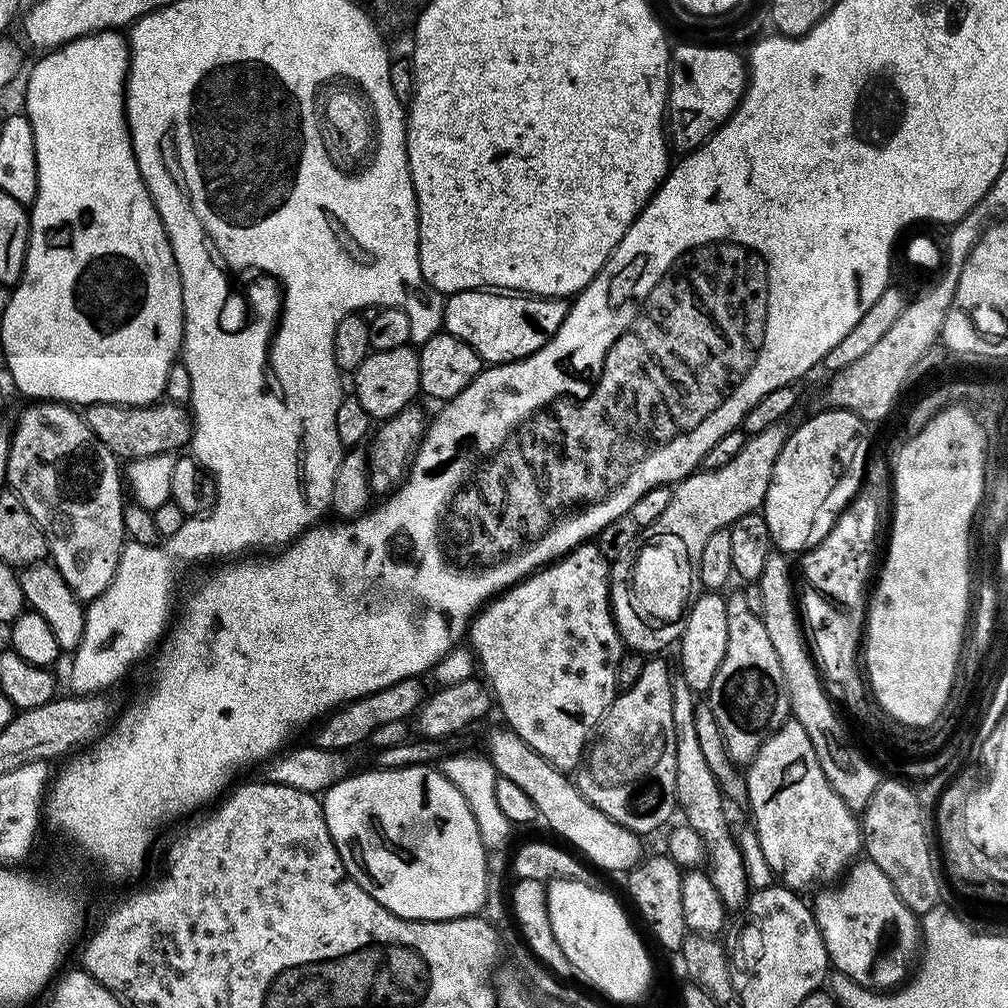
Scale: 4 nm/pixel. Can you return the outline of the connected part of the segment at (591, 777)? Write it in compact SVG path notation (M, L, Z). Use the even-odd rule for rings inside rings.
M664 658L645 659L636 681L627 685L604 711L574 772L574 783L586 802L637 834L662 827L678 808L672 710L674 676L668 673L667 662L660 659Z

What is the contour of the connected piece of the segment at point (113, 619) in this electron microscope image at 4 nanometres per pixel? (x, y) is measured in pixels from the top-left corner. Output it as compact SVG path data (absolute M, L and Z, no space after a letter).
M125 543L118 558L118 568L110 586L87 605L84 617L82 642L77 646L72 660L72 673L68 684L73 693L94 696L107 693L148 651L151 653L165 639L172 612L172 556L164 548L152 544Z

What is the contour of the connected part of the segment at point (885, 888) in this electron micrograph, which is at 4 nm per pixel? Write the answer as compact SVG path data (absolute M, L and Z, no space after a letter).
M860 858L847 869L839 883L825 888L828 888L825 892L817 894L816 904L811 905L811 910L816 916L818 930L826 946L829 965L839 975L849 976L864 988L892 990L905 983L910 976L908 963L917 959L922 948L922 924L917 913L910 911L902 898L898 898L894 886L890 886L890 878L886 878L886 874L882 874L882 870L878 870L872 860Z

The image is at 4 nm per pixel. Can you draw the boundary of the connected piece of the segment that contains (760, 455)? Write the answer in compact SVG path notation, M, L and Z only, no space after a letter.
M783 423L771 424L757 436L748 436L742 450L737 456L730 458L730 462L726 462L726 466L697 470L692 475L685 476L672 488L672 497L666 510L662 510L662 514L658 514L658 518L653 524L639 529L636 541L632 544L630 551L617 563L621 564L617 568L615 565L610 572L612 617L625 649L636 654L641 654L640 652L660 654L663 653L660 652L663 648L668 648L671 644L673 647L684 635L684 622L690 607L688 591L692 588L691 582L688 581L688 575L691 572L693 575L694 562L699 561L702 546L706 546L706 538L710 538L710 534L714 534L714 530L731 526L742 514L755 512L763 505L776 459L784 449L784 443L788 440L789 429L784 427Z

